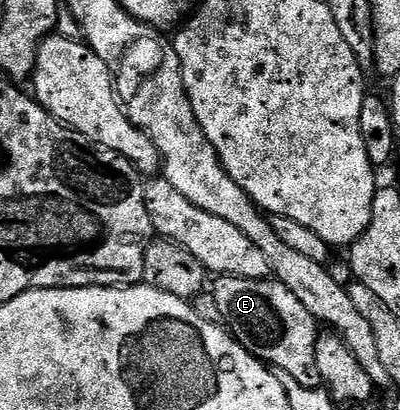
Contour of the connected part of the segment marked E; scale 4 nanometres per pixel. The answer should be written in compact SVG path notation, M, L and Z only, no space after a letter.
M221 276L211 286L215 304L223 312L223 323L238 344L268 364L274 371L295 376L303 388L322 385L319 368L315 368L315 344L319 333L317 319L299 304L295 292L284 284L267 278L231 278Z

